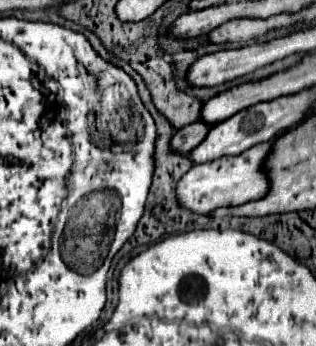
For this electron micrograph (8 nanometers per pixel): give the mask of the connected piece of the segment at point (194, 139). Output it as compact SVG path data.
M198 120L198 122L190 124L190 126L184 126L182 130L176 130L172 140L170 140L172 152L186 154L186 152L194 150L194 146L198 146L202 142L202 138L206 138L210 128L212 126L206 126L202 120Z

